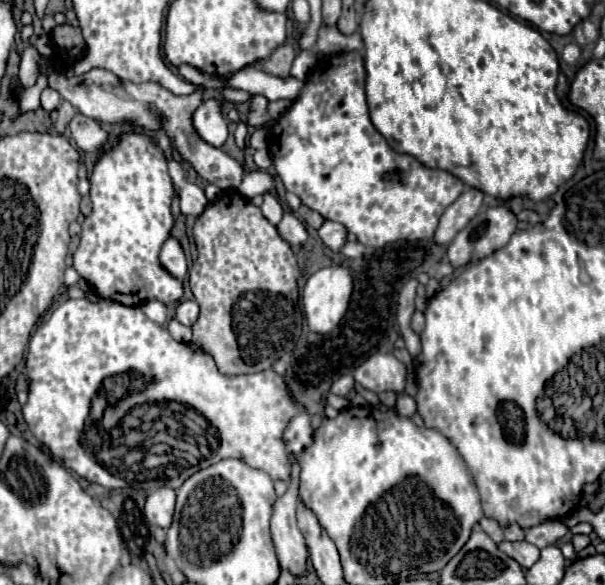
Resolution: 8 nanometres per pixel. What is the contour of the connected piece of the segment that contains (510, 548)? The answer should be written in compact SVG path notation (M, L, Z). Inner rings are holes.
M501 541L499 549L513 557L525 569L529 569L539 559L539 549L527 541Z

